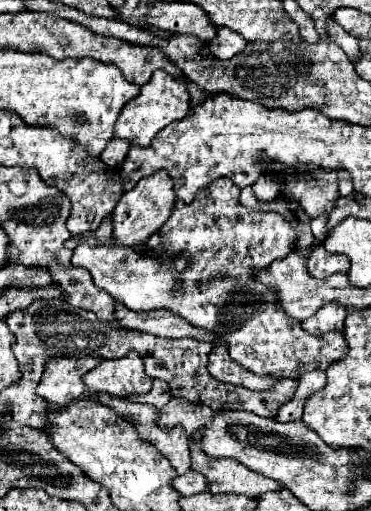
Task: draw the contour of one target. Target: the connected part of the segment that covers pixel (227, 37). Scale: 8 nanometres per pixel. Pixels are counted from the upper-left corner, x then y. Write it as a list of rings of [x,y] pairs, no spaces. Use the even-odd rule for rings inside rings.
[[[218,28],[218,36],[208,44],[210,52],[220,58],[220,60],[228,60],[234,54],[242,52],[242,48],[246,48],[246,40],[242,36],[238,36],[236,32],[230,32],[230,28]]]

